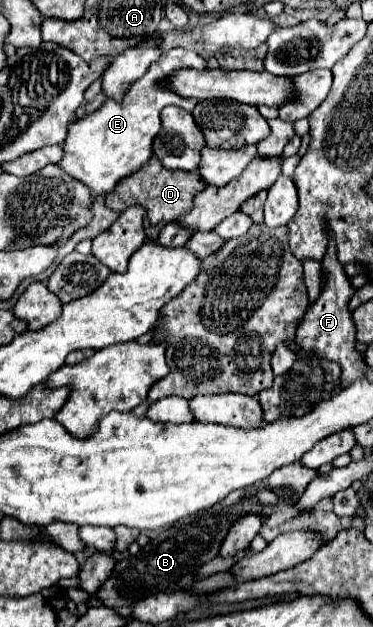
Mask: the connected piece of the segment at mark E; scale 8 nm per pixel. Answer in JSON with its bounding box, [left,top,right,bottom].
[58,48,208,196]

